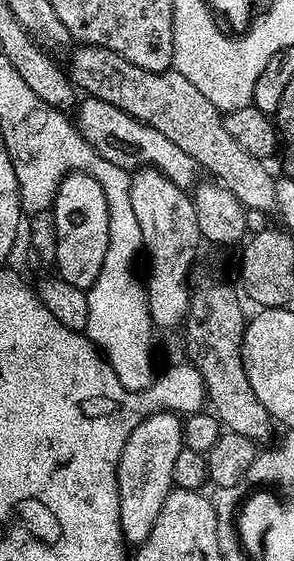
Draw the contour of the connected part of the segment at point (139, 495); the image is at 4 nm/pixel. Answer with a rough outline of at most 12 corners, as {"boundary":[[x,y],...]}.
{"boundary":[[155,411],[130,433],[116,480],[125,544],[150,537],[173,491],[181,416]]}

